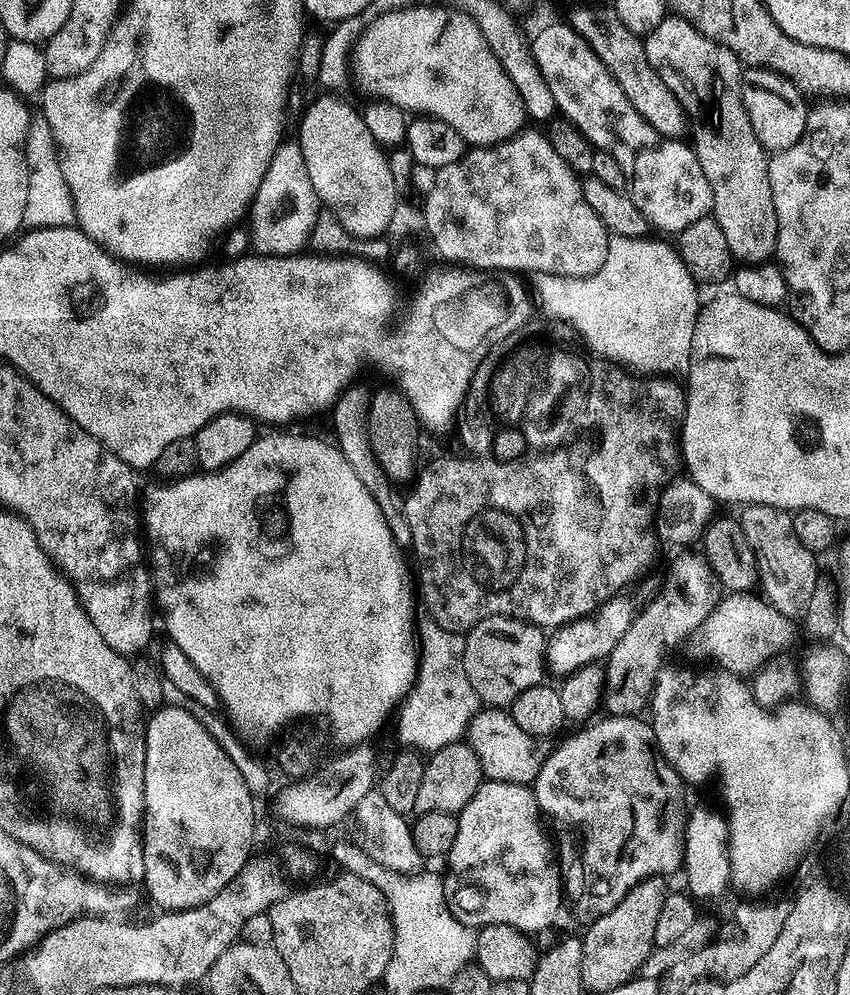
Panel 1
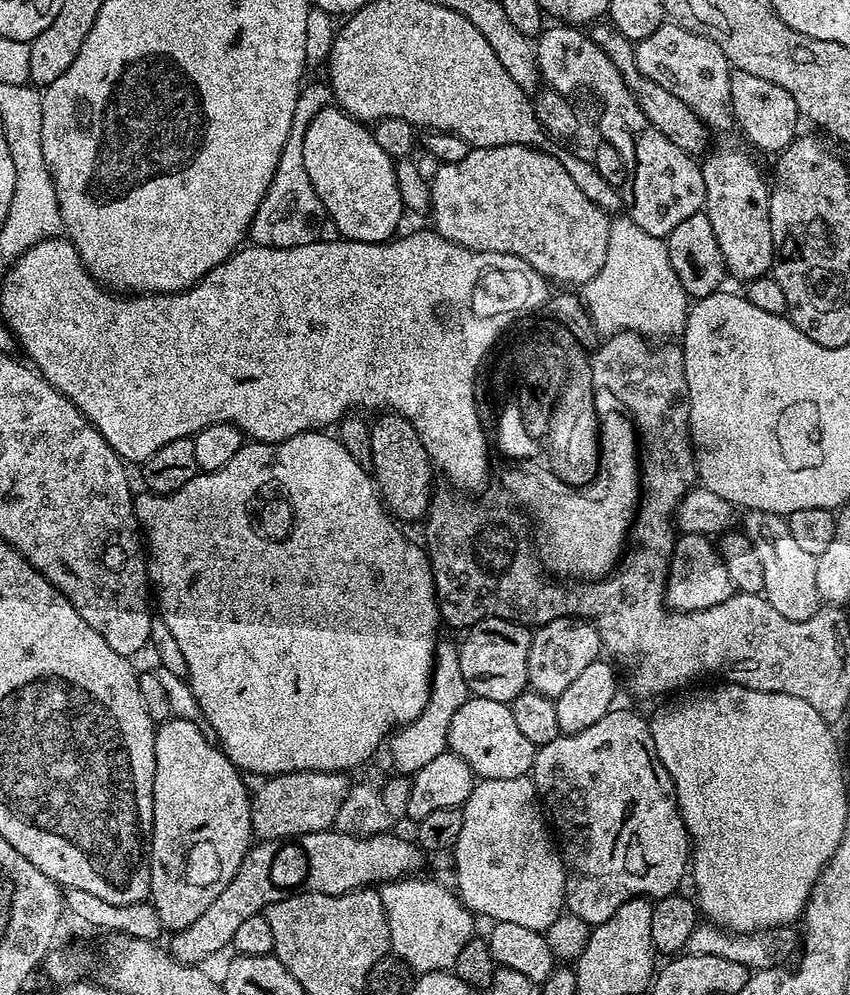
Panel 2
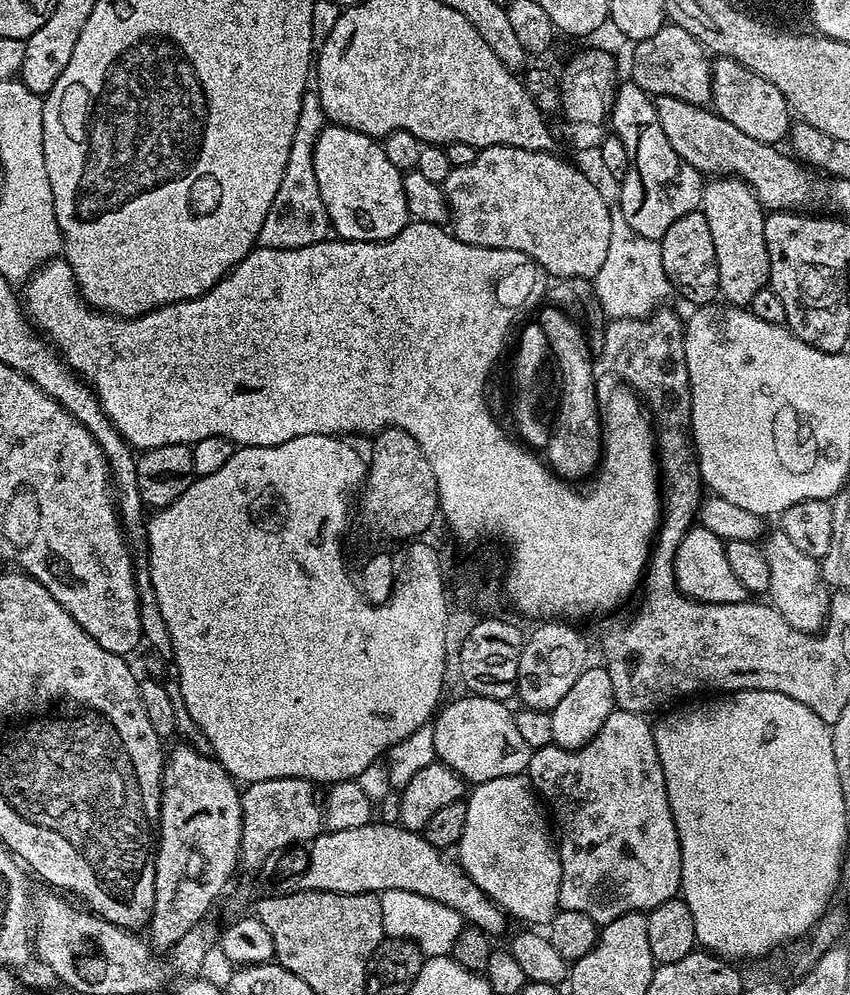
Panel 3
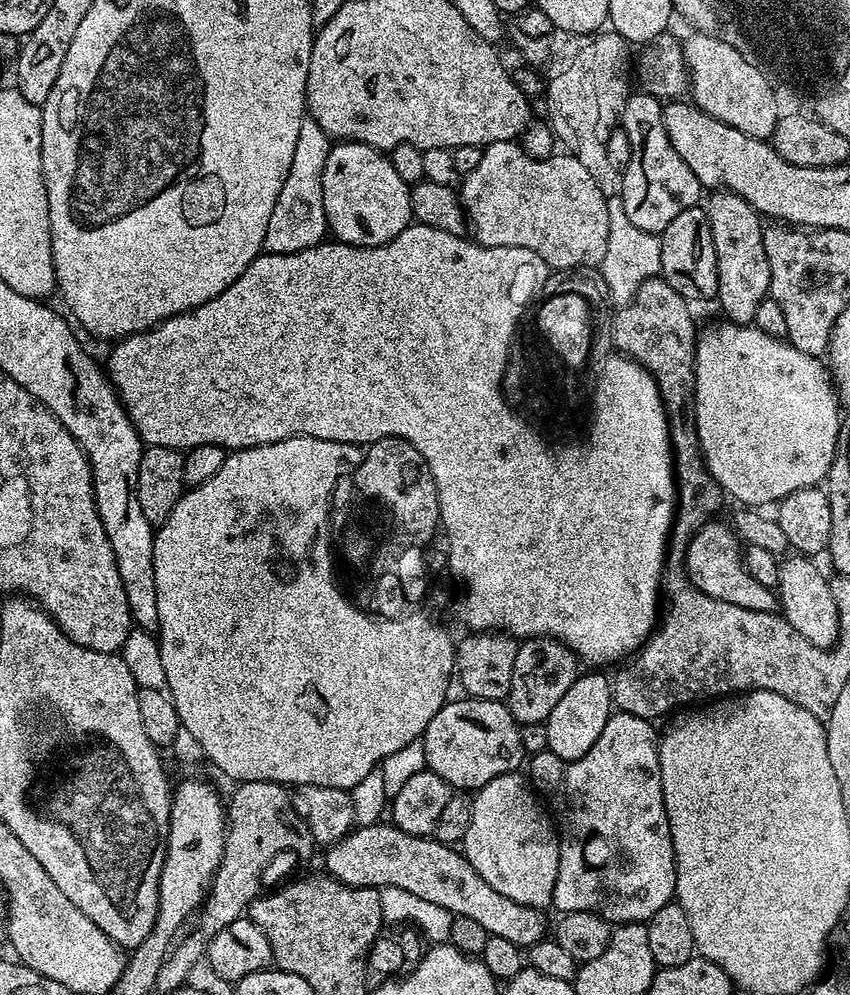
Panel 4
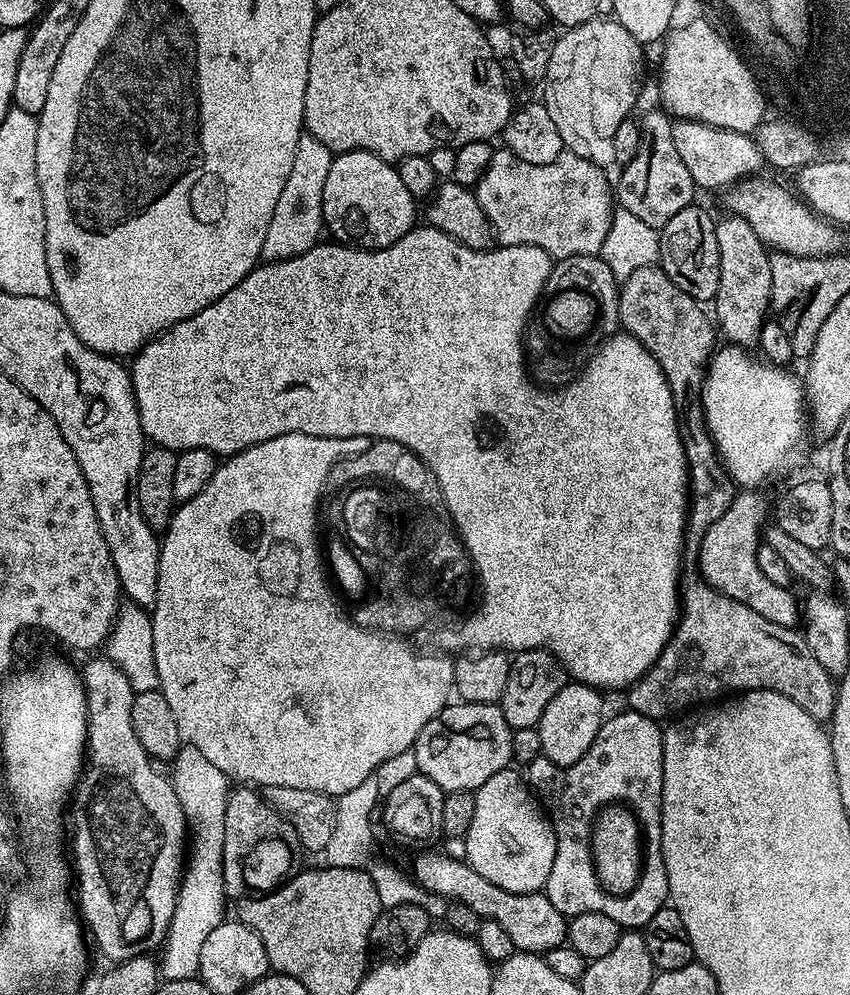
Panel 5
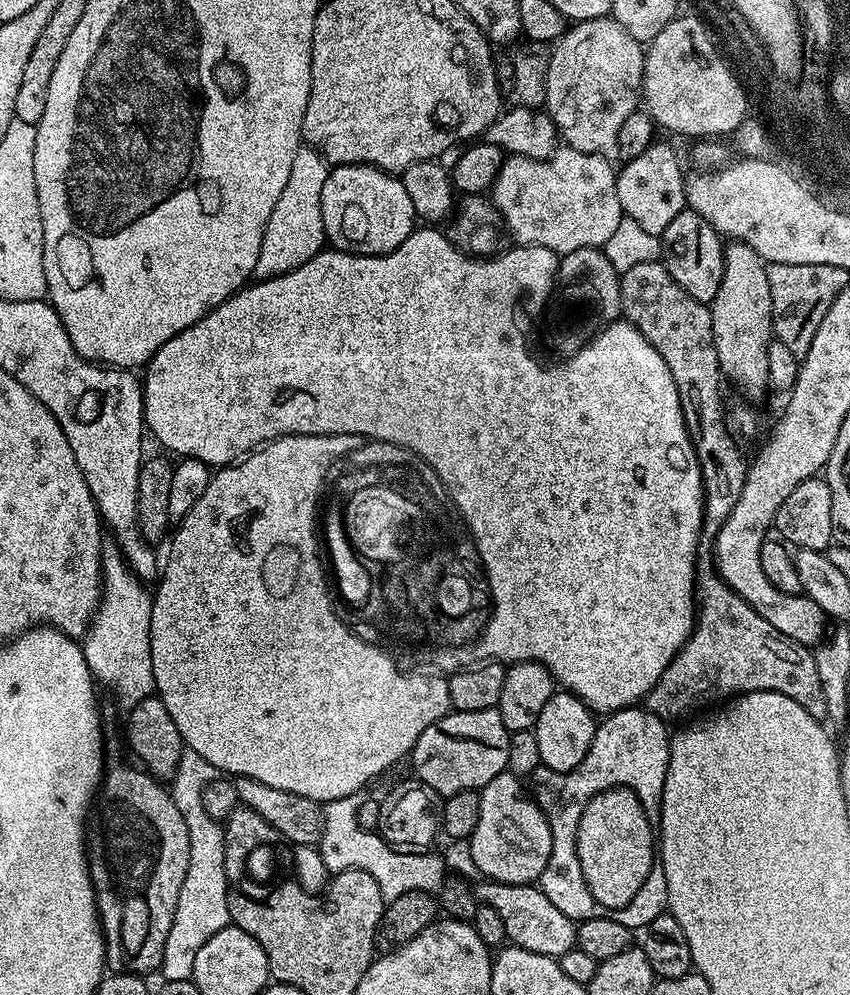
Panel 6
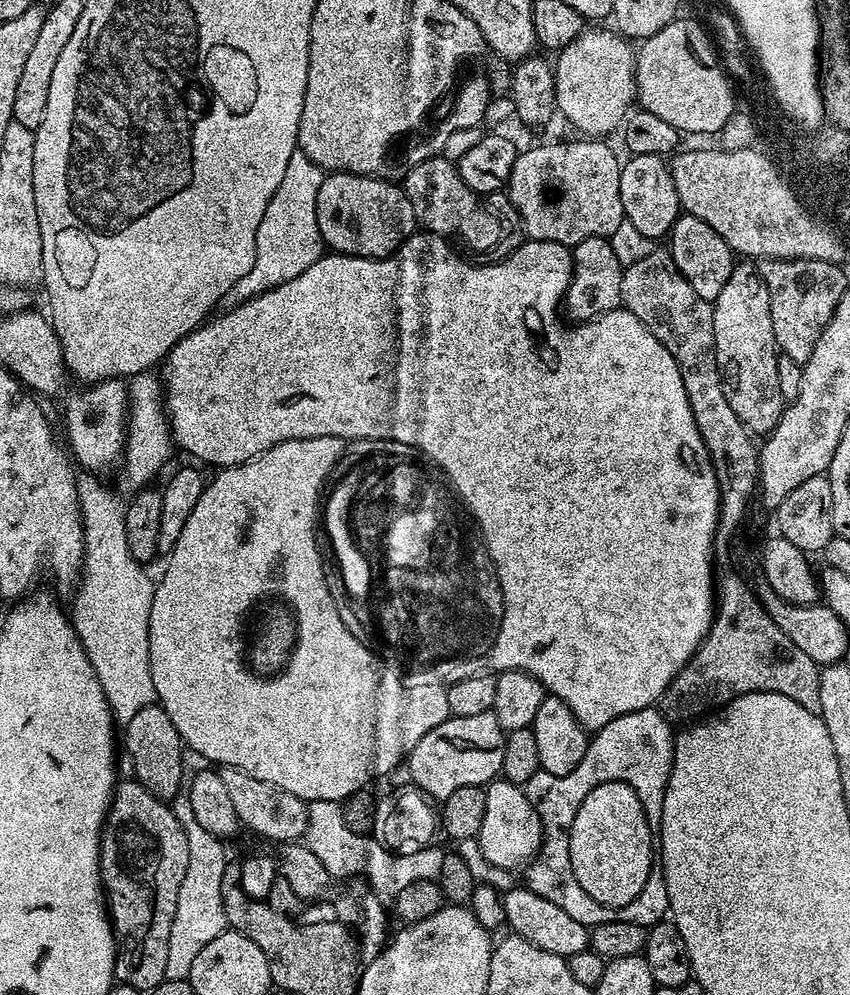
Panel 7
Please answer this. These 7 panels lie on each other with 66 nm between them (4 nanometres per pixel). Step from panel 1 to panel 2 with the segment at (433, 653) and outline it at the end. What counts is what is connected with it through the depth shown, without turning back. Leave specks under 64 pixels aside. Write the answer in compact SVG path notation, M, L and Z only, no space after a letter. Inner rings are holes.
M439 641L436 646L436 661L433 664L431 694L422 714L410 724L397 729L388 742L393 768L399 775L413 776L431 759L447 751L450 721L462 703L470 698L466 680L462 677L459 647L455 641Z

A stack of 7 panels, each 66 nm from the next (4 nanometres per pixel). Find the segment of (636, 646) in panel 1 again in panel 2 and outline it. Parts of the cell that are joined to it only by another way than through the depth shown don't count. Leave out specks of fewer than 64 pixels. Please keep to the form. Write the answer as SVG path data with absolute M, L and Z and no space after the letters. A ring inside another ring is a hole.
M689 532L677 535L668 571L669 609L677 612L701 612L727 605L734 595L730 574L722 562L717 545L702 534Z

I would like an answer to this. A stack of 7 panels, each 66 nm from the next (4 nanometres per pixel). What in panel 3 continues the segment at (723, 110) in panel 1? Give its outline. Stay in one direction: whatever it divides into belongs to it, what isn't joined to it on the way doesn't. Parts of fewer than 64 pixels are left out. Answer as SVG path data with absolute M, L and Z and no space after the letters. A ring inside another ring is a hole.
M665 22L658 34L650 34L650 38L635 41L633 48L636 49L632 52L630 79L646 90L649 96L677 96L680 100L701 106L711 101L713 61L706 55L704 45L694 38L694 34L686 34L682 26ZM722 176L705 183L699 211L710 226L710 238L714 238L720 296L732 306L751 305L754 294L769 287L770 258L766 254L764 205L747 182L737 180L735 176Z

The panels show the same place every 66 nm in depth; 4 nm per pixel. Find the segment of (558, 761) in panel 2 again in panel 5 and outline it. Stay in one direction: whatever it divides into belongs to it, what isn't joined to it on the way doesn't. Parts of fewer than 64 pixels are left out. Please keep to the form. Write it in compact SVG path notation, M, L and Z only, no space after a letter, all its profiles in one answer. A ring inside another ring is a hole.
M631 710L609 715L598 730L598 738L578 762L563 768L541 754L526 766L526 780L548 813L556 831L556 853L550 878L542 892L564 917L580 914L606 914L624 930L643 930L646 922L668 903L667 868L660 849L662 814L662 758L664 733L657 721ZM611 805L627 806L641 825L646 826L646 859L640 880L624 896L613 896L595 874L576 876L576 860L586 856L584 808L603 810ZM648 824L648 826L647 826ZM649 832L649 836L648 836Z

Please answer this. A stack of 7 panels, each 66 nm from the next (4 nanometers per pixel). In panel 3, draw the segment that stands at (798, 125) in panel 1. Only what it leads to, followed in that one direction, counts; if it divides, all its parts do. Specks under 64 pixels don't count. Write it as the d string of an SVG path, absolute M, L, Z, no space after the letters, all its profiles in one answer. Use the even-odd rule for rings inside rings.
M720 58L712 65L712 98L711 107L730 126L738 126L742 134L750 134L750 138L758 138L758 142L779 145L780 139L790 132L790 109L782 90L774 86L774 82L766 82L758 74L754 74L737 60Z

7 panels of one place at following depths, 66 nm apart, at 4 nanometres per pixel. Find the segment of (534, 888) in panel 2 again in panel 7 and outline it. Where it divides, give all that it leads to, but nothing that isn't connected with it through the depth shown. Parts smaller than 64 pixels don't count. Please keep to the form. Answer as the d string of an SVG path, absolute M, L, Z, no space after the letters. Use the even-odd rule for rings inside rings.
M497 778L484 788L486 814L482 817L482 830L478 837L480 852L496 868L523 869L531 864L540 845L544 843L544 828L534 806L526 798L523 787Z

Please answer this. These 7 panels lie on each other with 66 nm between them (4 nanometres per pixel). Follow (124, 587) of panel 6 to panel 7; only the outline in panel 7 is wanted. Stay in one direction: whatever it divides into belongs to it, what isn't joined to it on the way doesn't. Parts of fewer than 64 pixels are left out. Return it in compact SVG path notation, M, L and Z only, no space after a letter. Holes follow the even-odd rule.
M92 474L81 475L76 486L80 495L80 521L84 523L84 566L75 589L76 601L73 602L72 608L70 607L70 619L90 658L90 666L94 666L98 674L115 723L123 726L130 722L130 718L134 718L134 714L138 714L138 710L146 710L146 706L157 703L148 653L150 606L154 602L156 585L153 577L150 578L144 573L147 572L145 565L139 564L126 546L125 505L122 500L120 504L119 498L114 493L107 492L96 479Z

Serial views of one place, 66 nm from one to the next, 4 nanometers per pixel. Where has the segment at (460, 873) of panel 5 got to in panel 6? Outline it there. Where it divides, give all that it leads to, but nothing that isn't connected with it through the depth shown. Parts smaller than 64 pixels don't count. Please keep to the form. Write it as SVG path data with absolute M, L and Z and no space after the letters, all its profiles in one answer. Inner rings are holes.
M489 880L479 882L480 884L476 884L474 888L477 901L487 903L498 911L511 945L553 958L568 953L577 945L575 921L570 920L562 910L554 906L550 898L537 885L504 885Z

